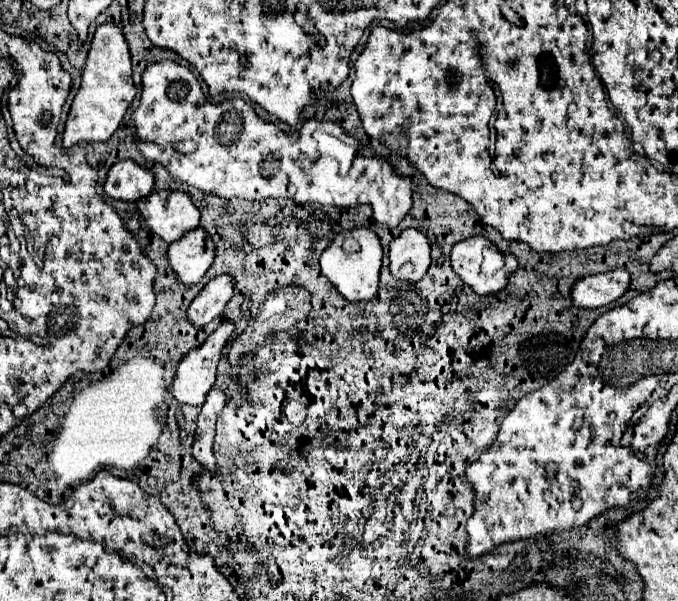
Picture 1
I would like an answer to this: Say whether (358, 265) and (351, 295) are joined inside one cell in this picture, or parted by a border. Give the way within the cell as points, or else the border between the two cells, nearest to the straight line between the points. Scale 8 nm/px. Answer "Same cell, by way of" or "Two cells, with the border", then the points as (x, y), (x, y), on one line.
Same cell, by way of (352, 280)

